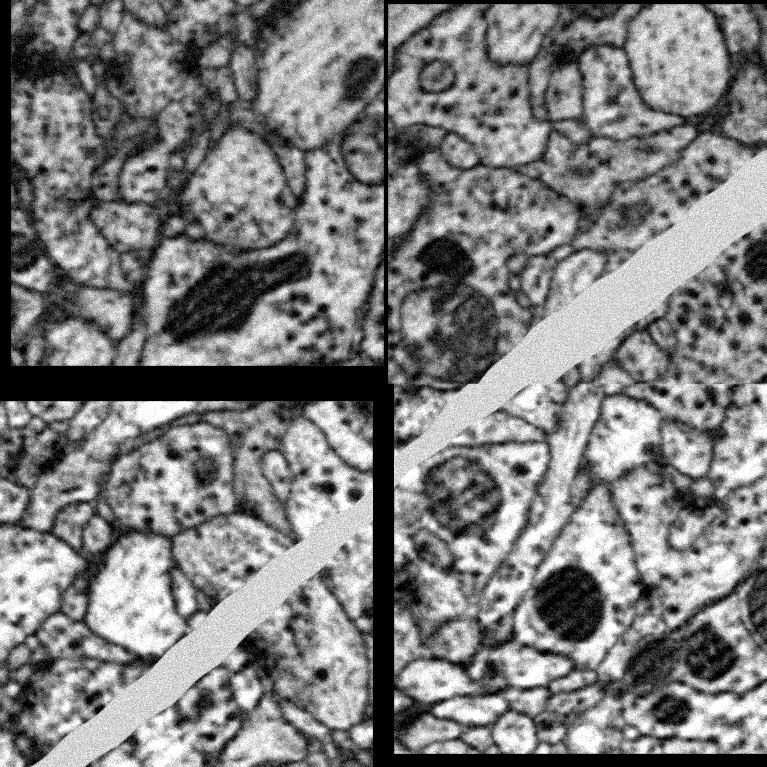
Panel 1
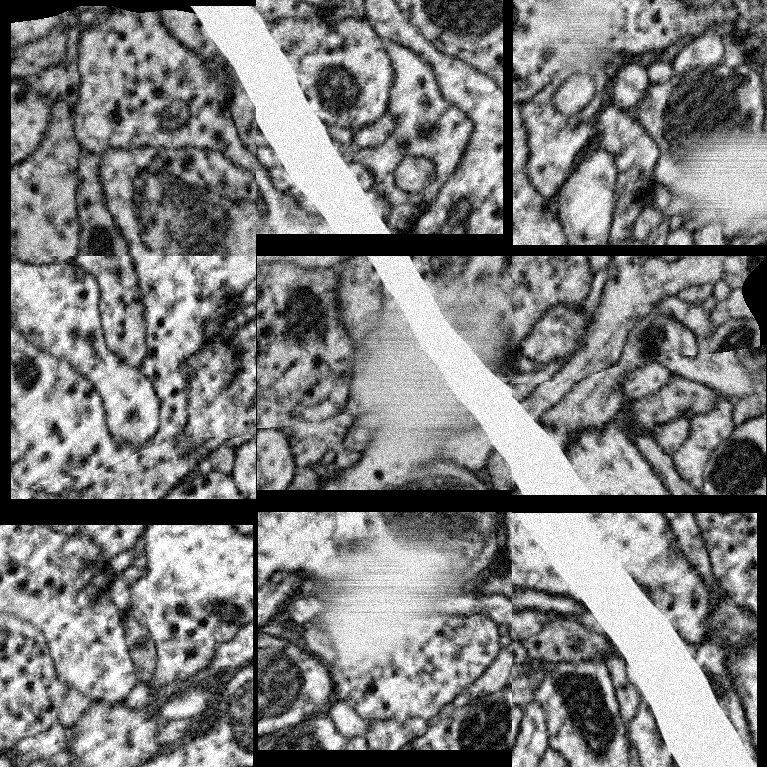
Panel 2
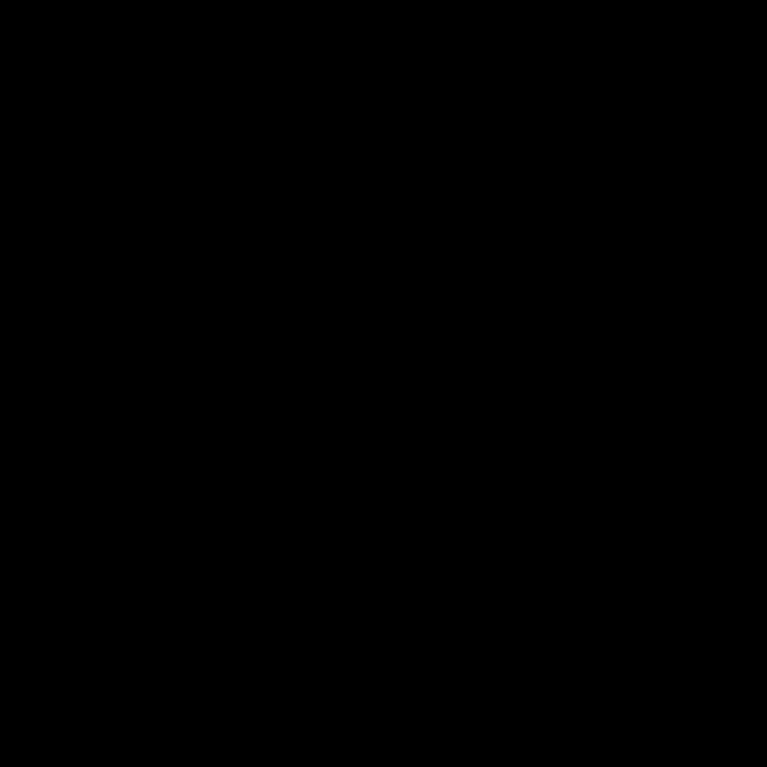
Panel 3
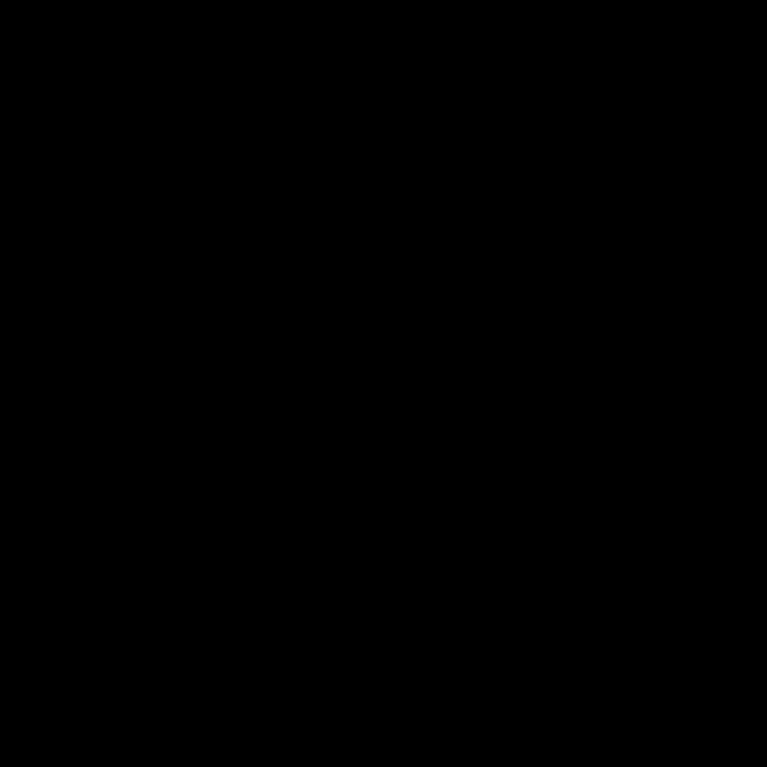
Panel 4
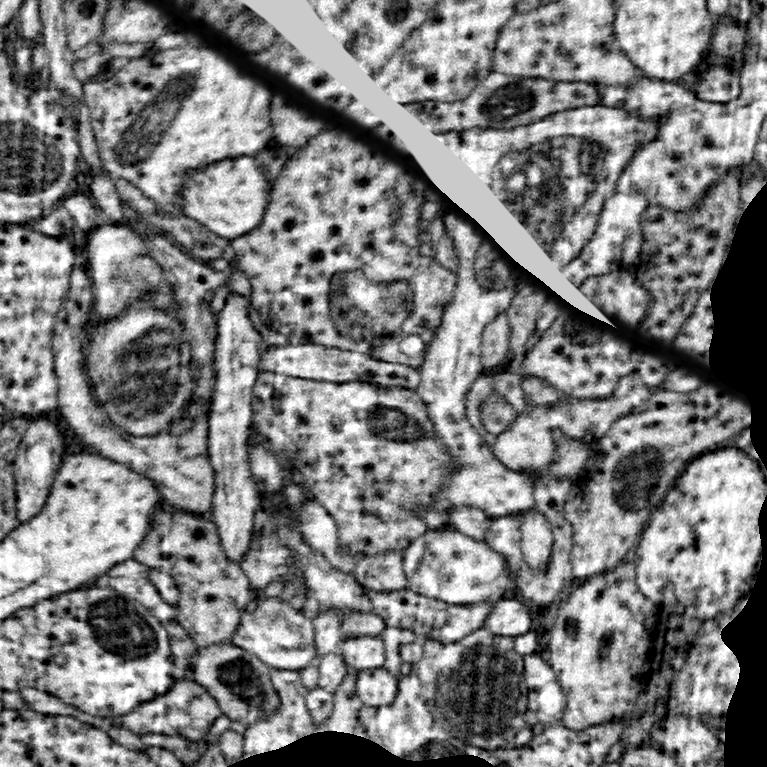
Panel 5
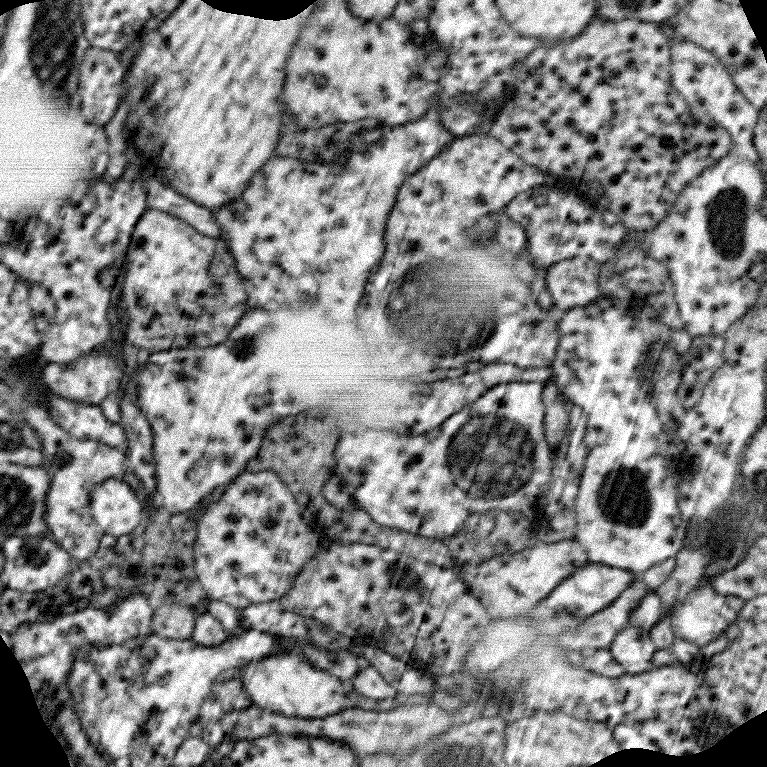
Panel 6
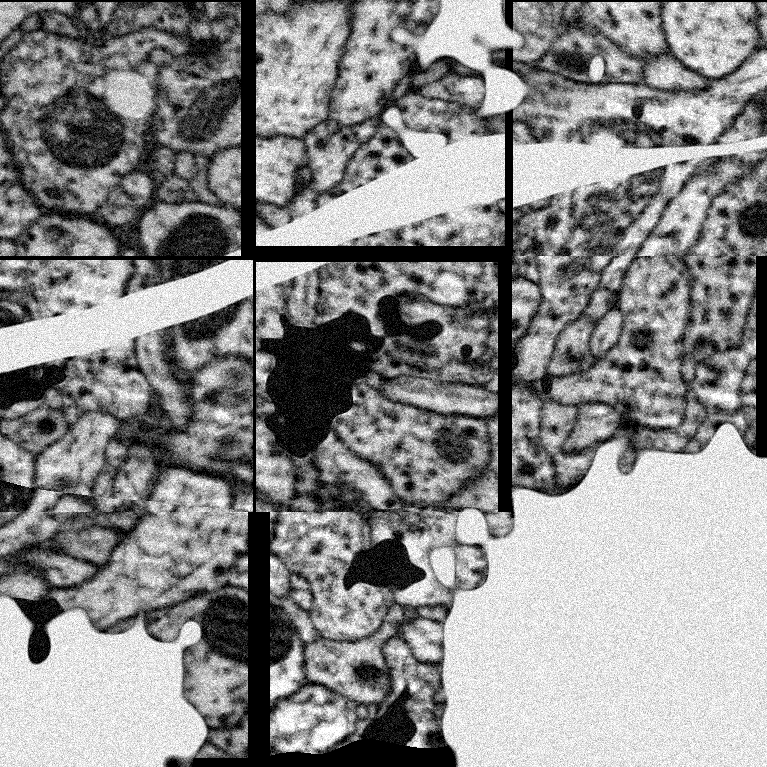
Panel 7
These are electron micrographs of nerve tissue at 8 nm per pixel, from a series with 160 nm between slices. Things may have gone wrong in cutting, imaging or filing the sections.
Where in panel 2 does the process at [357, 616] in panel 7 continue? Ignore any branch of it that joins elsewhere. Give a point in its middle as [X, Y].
[684, 397]

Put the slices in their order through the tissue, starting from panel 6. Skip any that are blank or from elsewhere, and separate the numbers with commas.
6, 1, 7, 5, 2

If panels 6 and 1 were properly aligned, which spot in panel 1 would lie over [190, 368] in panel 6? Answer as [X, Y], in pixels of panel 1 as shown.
[215, 269]

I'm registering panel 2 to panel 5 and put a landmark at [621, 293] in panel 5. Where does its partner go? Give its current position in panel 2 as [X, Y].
[249, 116]

